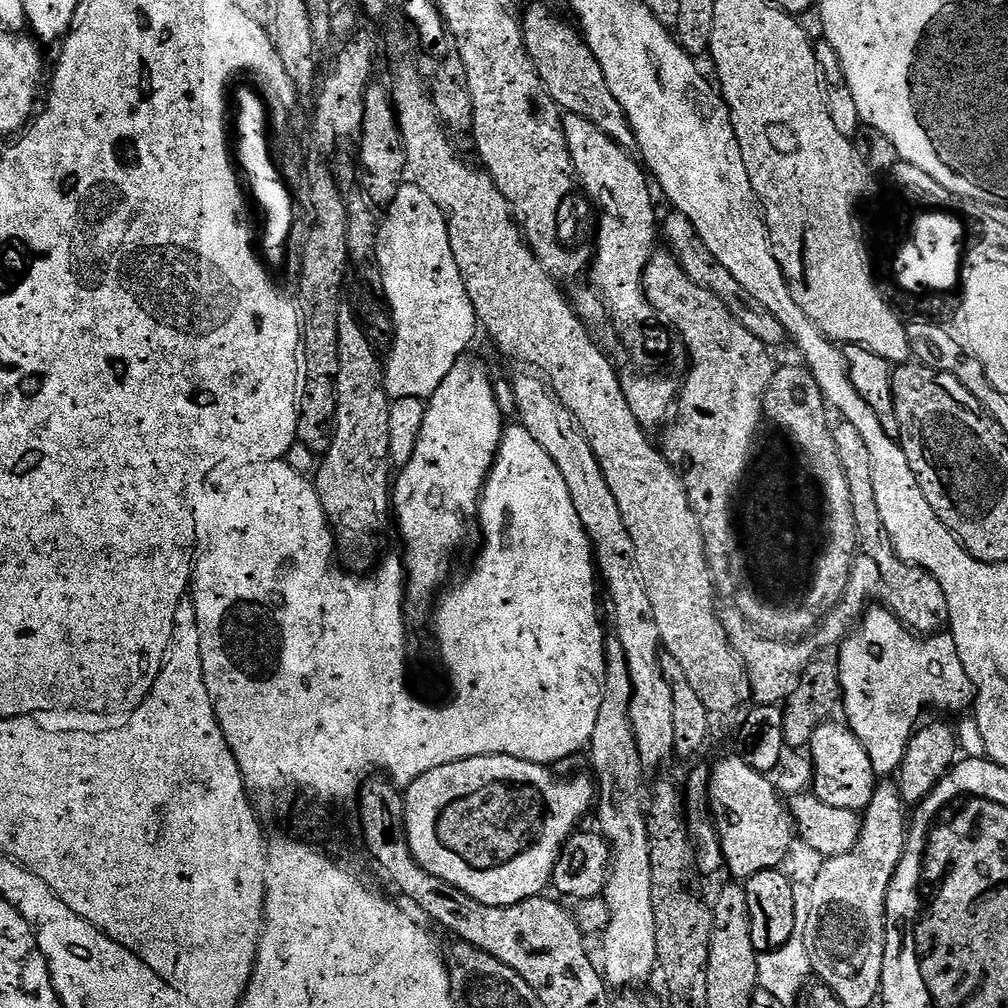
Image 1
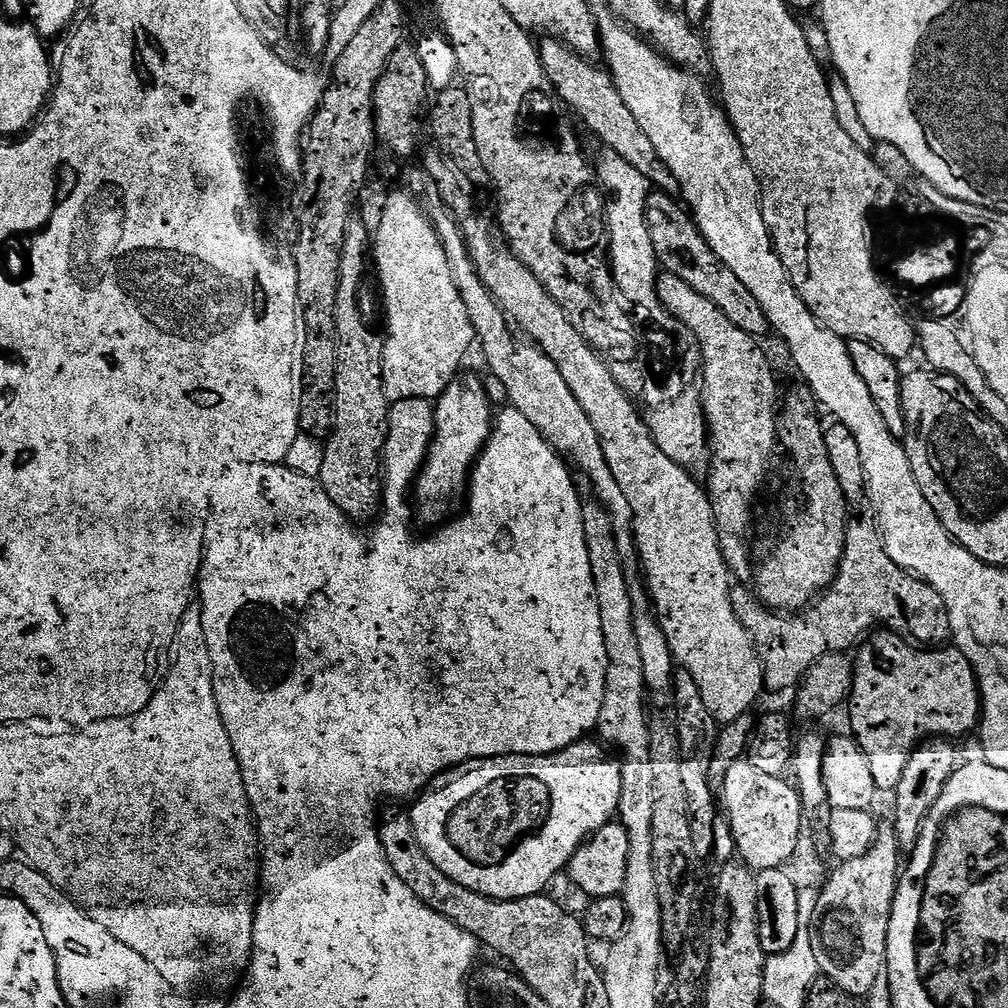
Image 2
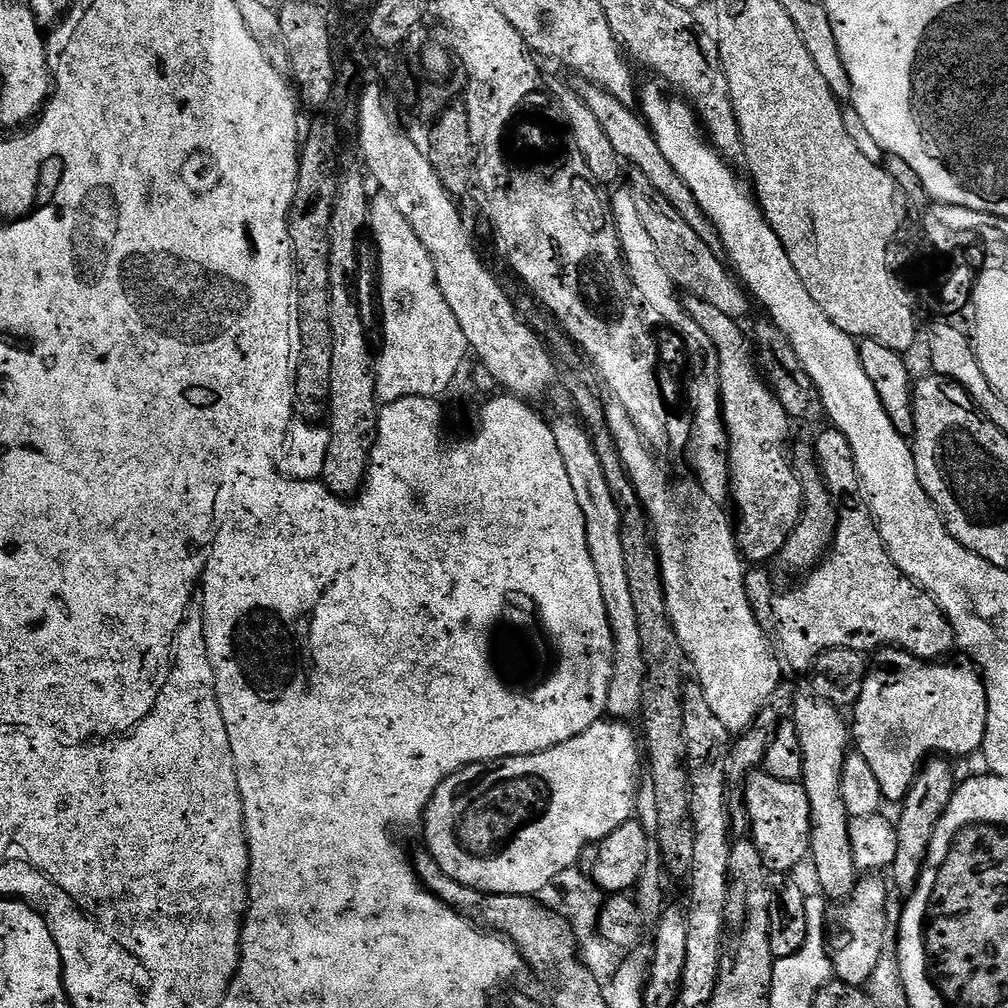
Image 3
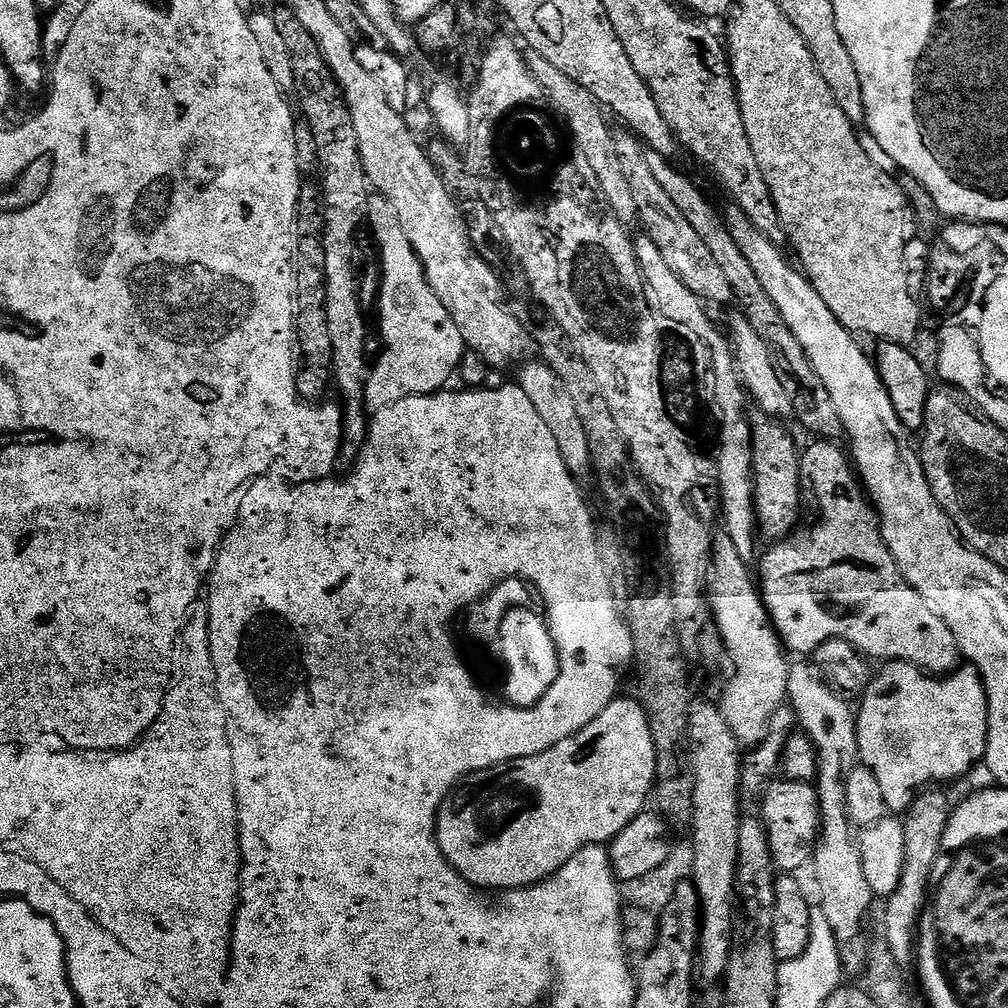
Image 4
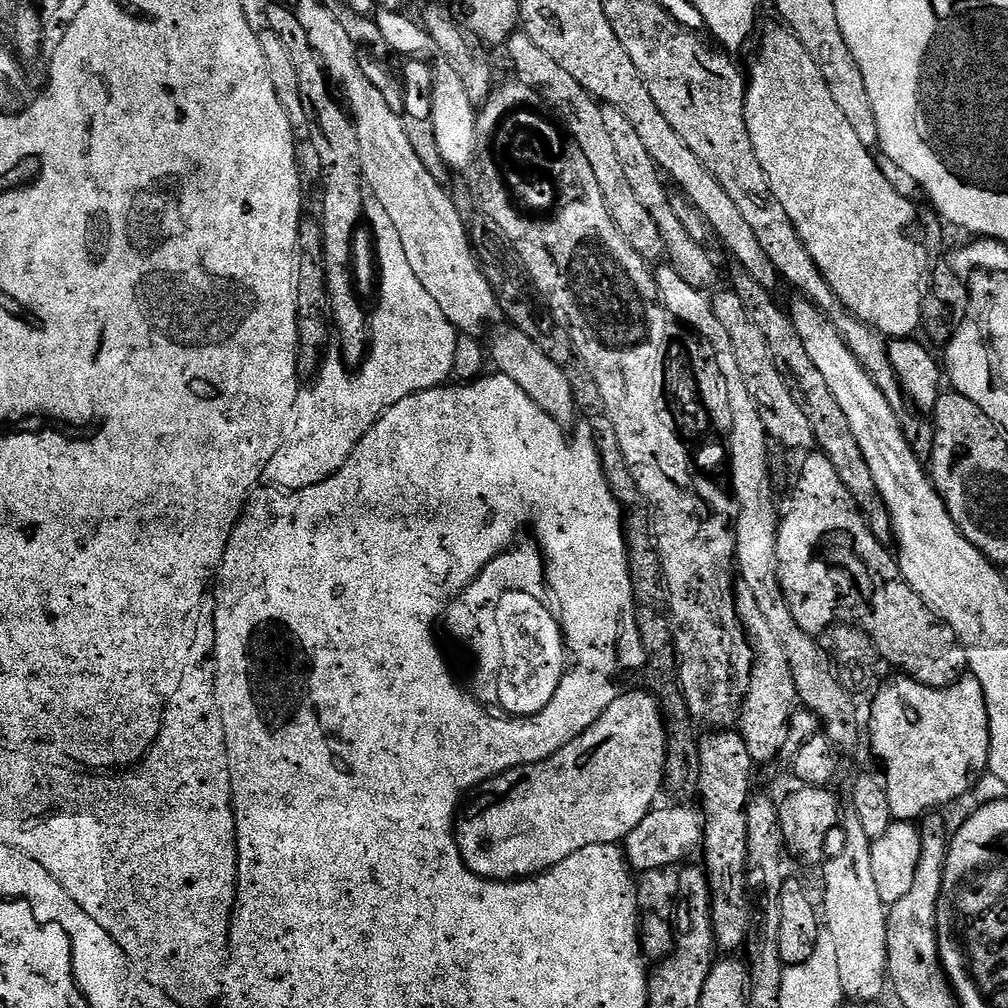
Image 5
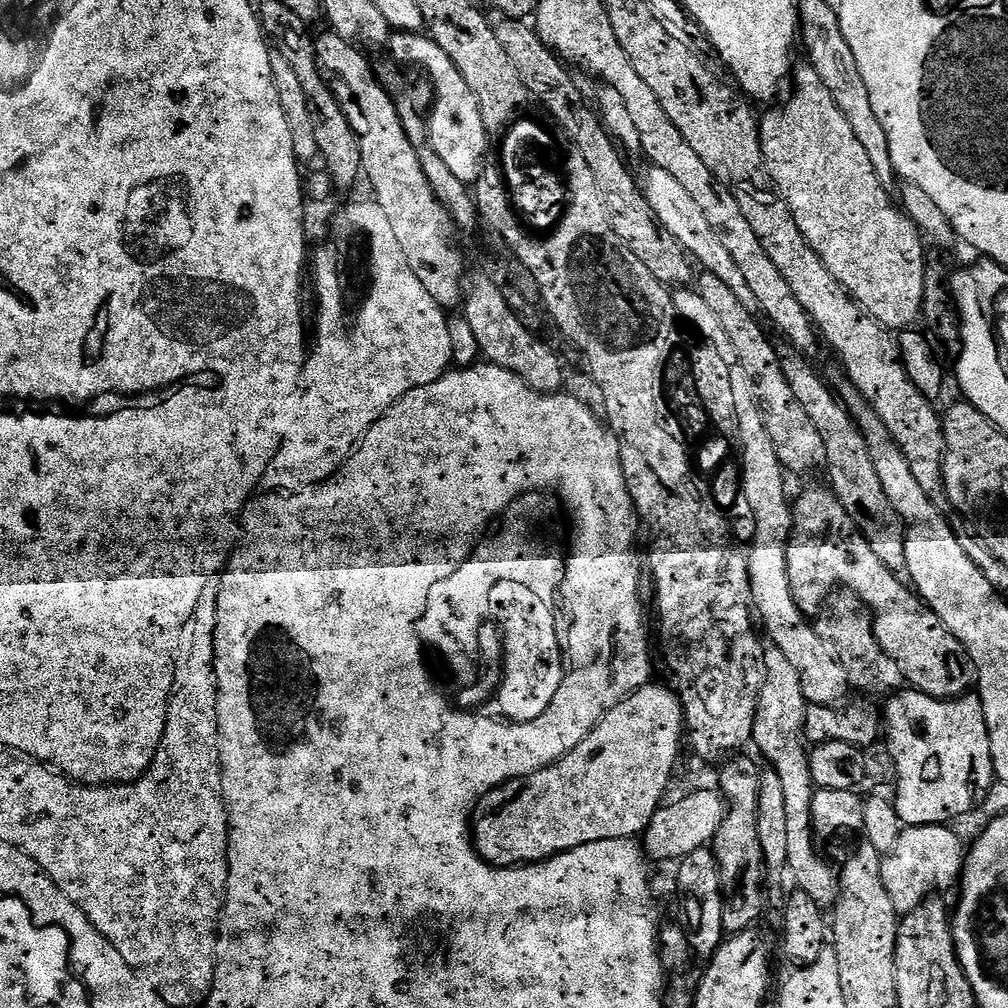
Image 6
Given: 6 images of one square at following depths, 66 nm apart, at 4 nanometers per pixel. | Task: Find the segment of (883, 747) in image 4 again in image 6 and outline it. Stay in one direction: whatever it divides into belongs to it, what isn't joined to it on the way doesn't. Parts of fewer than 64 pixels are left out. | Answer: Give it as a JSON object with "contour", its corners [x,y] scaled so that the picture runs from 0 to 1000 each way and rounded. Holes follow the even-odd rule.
{"contour":[[[900,686],[883,691],[881,699],[875,702],[875,730],[877,734],[881,733],[881,746],[889,761],[887,797],[891,812],[903,821],[924,817],[938,819],[950,809],[963,805],[966,796],[975,792],[988,774],[978,708],[968,688],[949,690],[947,694],[932,694],[918,687]]]}

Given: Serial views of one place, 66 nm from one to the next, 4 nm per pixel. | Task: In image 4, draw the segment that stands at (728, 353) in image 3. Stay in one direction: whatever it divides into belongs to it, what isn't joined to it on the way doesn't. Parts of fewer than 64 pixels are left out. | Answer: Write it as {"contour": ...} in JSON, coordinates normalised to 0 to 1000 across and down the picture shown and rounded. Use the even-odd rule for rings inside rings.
{"contour":[[[750,411],[750,414],[745,414],[744,422],[746,424],[746,478],[750,482],[750,515],[752,517],[752,524],[755,529],[758,528],[763,532],[763,537],[773,538],[786,531],[788,525],[791,523],[790,520],[794,516],[794,484],[796,488],[796,477],[794,475],[794,448],[792,443],[790,444],[790,437],[777,425],[773,416],[765,413],[759,413],[757,411]]]}

